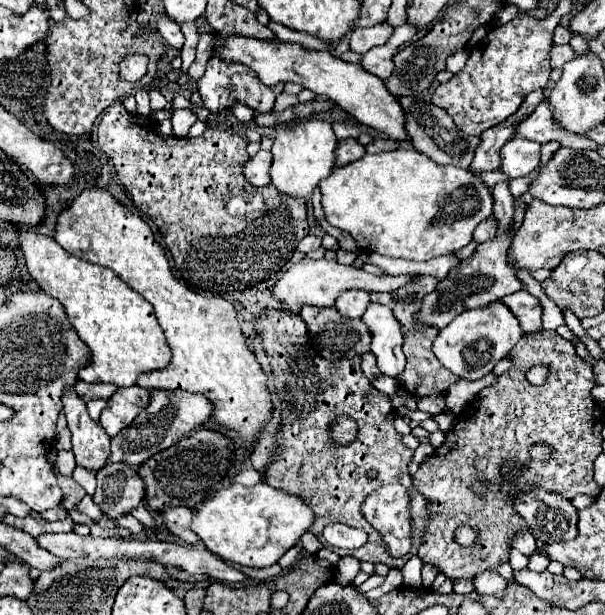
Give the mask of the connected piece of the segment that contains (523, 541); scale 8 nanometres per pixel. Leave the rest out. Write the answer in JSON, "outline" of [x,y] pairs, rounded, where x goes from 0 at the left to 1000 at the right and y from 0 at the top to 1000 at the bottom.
{"outline":[[[866,860],[866,863],[856,863],[856,867],[850,870],[846,889],[856,893],[856,896],[863,896],[869,906],[876,906],[876,902],[886,896],[886,880],[883,880],[879,867],[876,867],[873,860]]]}

